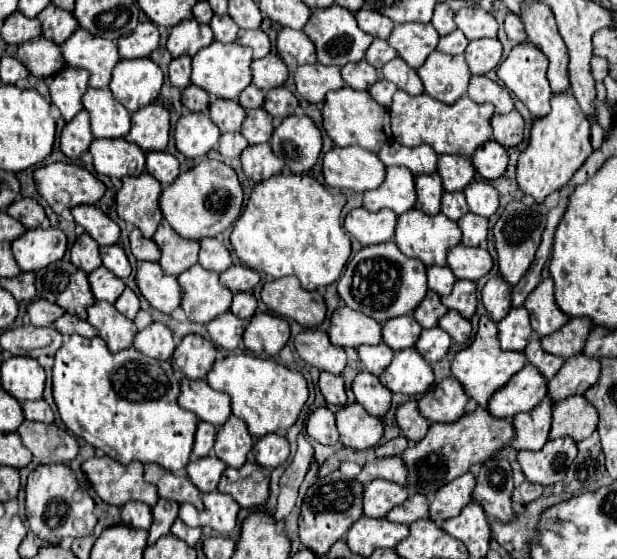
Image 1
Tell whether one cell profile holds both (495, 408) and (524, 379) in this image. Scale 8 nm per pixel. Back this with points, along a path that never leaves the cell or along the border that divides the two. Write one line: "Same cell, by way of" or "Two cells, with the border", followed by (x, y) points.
Same cell, by way of (508, 392)

